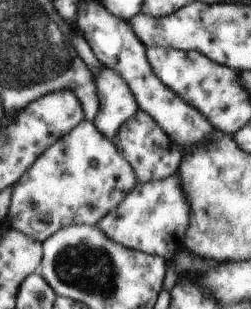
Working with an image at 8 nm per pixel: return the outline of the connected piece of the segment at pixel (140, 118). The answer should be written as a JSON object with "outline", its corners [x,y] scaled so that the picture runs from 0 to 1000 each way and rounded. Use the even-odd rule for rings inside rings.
{"outline":[[[558,356],[490,401],[446,460],[454,476],[510,518],[558,592],[598,592],[689,570],[729,518],[725,482],[677,453],[598,375]]]}

